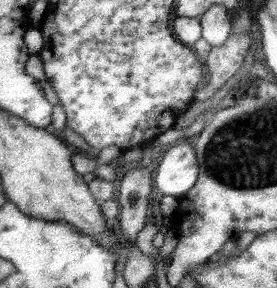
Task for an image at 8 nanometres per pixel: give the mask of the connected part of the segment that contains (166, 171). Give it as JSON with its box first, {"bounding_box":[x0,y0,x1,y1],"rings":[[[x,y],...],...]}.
{"bounding_box":[154,142,199,199],"rings":[[[188,142],[171,147],[157,168],[154,187],[178,199],[194,187],[199,174],[196,154]]]}

